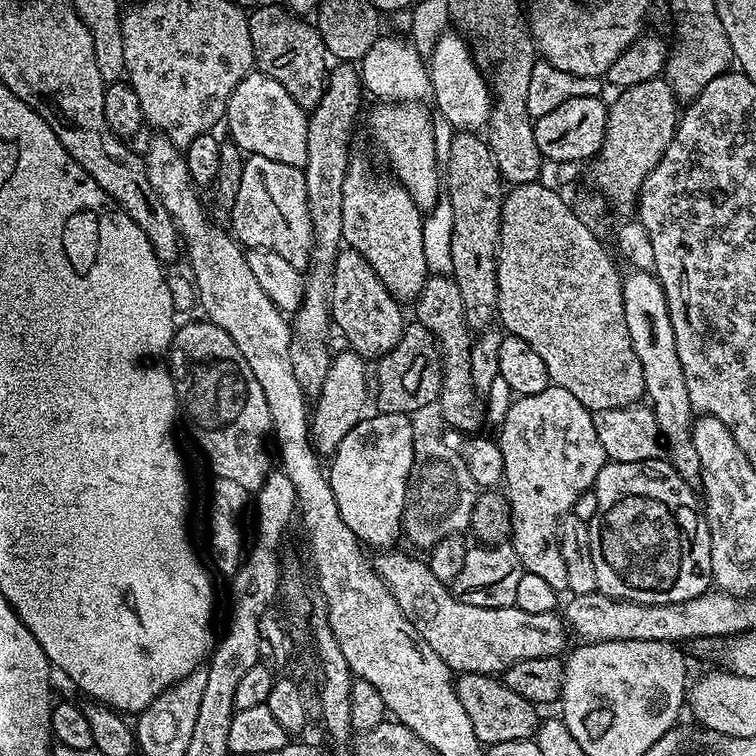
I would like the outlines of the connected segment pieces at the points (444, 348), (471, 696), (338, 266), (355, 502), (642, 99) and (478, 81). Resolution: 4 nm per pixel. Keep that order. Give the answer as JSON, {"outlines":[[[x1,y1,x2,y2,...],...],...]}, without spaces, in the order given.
{"outlines":[[[448,274,429,275,424,288,414,301,416,307,415,319,434,337,440,349,440,369,442,382,440,383,440,416,452,428,460,432,472,432,482,422,482,404,478,393,472,387,470,374,470,358,472,357,473,333,464,317,462,293,458,290,456,281]],[[465,672,454,680,458,702,462,702,462,710,466,710,466,718,470,718,474,726,474,734,478,734,481,744,491,746,515,740,531,740,538,727,536,720,537,705,530,703,522,694,514,694,495,675,483,672]],[[345,247,336,256,333,266,333,290,331,292,331,323,342,332,351,351,363,356,365,361,372,362,384,356,398,342,404,333,406,317,401,301,396,300,382,286,378,274,374,274,374,266,366,262,357,251]],[[377,411,376,416,365,415,346,434,344,442,338,446,338,450,330,458,332,472,330,468,330,479,334,498,338,502,338,510,342,514,342,522,354,530,354,534,359,538,361,545,368,544,375,550,388,550,401,535,402,529,400,519,406,490,408,489,408,475,412,469,412,458,414,456,414,435,412,436,411,415,403,412,382,412]],[[657,78,638,82,638,86,630,86,619,93,616,101,611,101,608,113,612,116,612,136,616,136,616,152,612,152,612,168,628,168,628,160,640,160,640,172,644,168,652,172,656,167,652,160,659,162,662,154,670,146,670,142,676,133,678,123,678,101,667,79]],[[456,30,441,33,426,63,428,77,432,80,430,96,436,99,436,112,456,130,483,129,487,125,488,115,492,113,492,90,469,41]]]}

